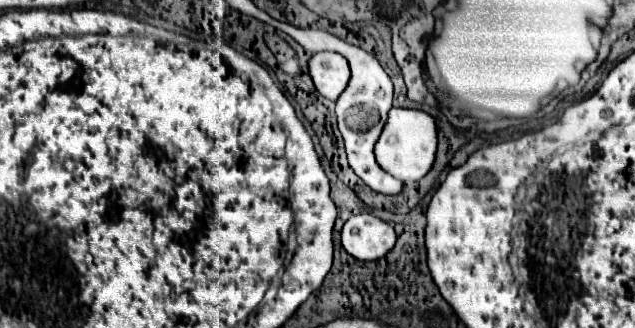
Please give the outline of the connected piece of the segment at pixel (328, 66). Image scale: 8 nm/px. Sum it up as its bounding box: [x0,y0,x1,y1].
[309,52,351,100]

